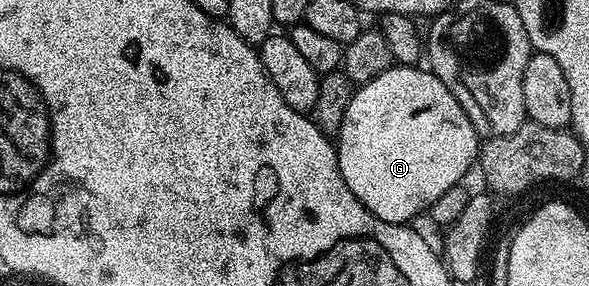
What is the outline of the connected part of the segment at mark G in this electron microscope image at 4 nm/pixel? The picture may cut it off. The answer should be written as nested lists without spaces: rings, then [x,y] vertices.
[[[394,64],[382,76],[357,85],[346,108],[342,128],[335,139],[336,163],[342,180],[354,192],[354,196],[378,220],[411,223],[412,218],[425,213],[442,192],[461,185],[468,169],[474,166],[482,145],[470,116],[458,104],[458,100],[427,68]]]

